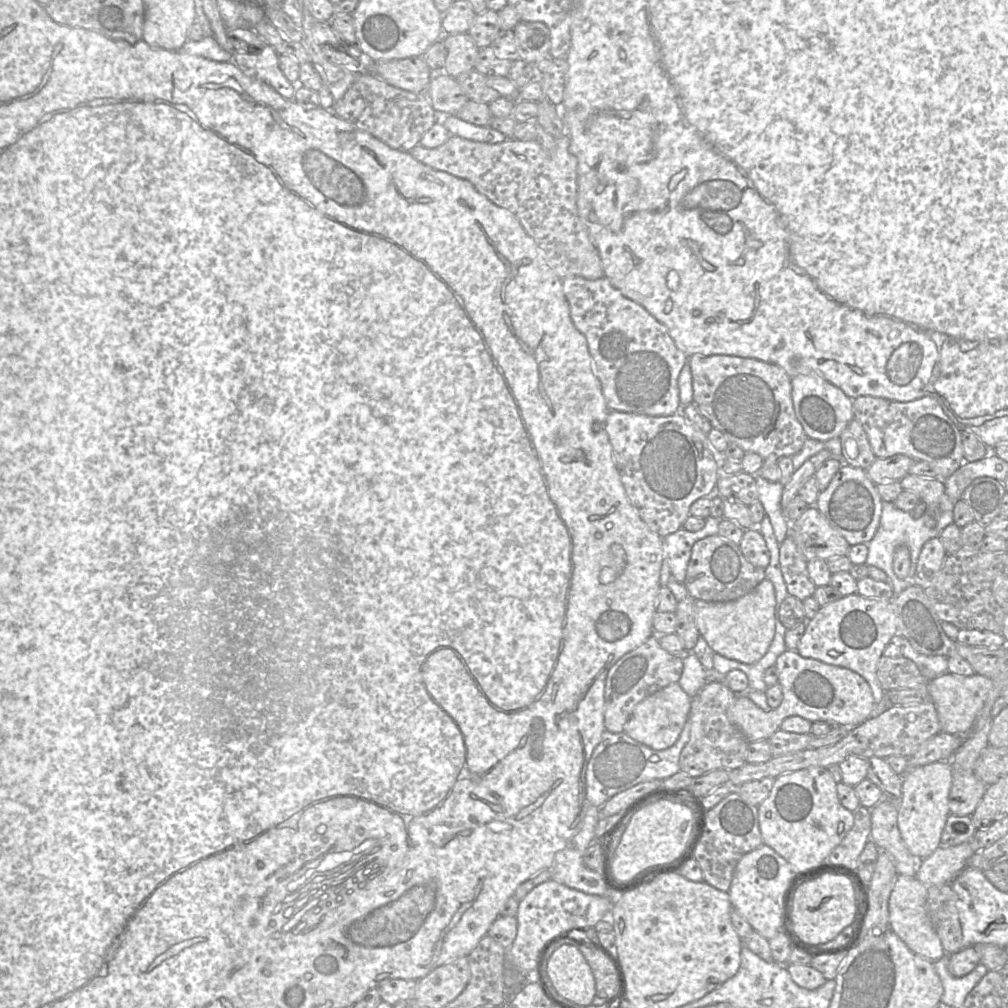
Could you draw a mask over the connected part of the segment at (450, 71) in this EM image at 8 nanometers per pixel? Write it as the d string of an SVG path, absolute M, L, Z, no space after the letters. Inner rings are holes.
M468 33L442 35L447 50L444 73L451 77L474 69L479 48Z

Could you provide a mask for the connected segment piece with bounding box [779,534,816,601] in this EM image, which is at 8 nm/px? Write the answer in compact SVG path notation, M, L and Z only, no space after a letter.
M790 534L780 544L779 562L788 593L801 601L813 596L816 585L807 570L808 560Z

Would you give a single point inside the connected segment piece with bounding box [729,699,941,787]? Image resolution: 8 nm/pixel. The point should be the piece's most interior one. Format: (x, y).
(900, 730)

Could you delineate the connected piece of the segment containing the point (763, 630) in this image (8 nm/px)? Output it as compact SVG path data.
M764 579L751 592L736 600L729 602L696 600L697 628L715 653L745 664L753 664L766 654L774 638L775 606L774 585L769 579Z

